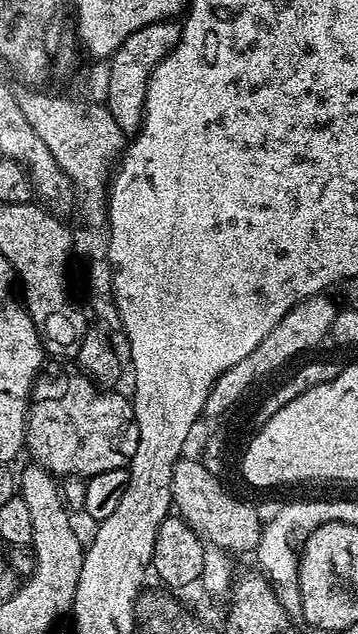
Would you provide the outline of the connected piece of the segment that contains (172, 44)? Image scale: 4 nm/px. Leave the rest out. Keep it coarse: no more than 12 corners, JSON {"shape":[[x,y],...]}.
{"shape":[[177,20],[132,31],[108,59],[105,107],[142,126],[152,71],[180,43]]}

